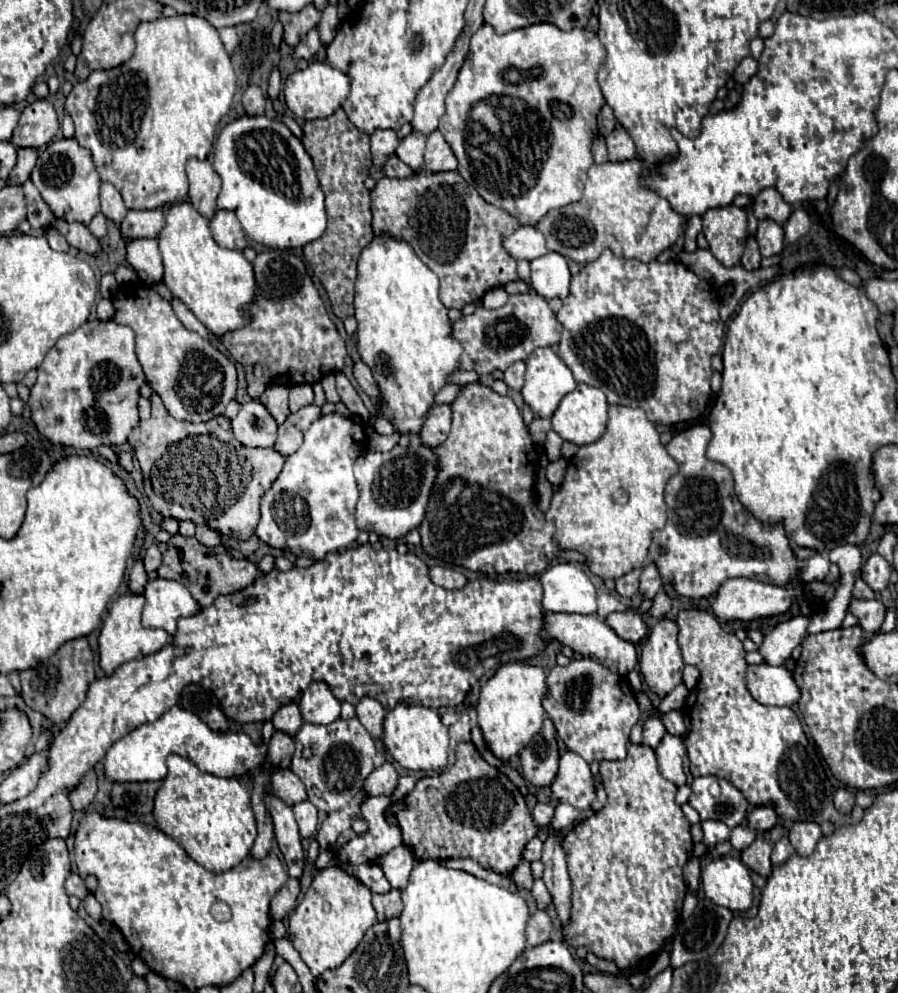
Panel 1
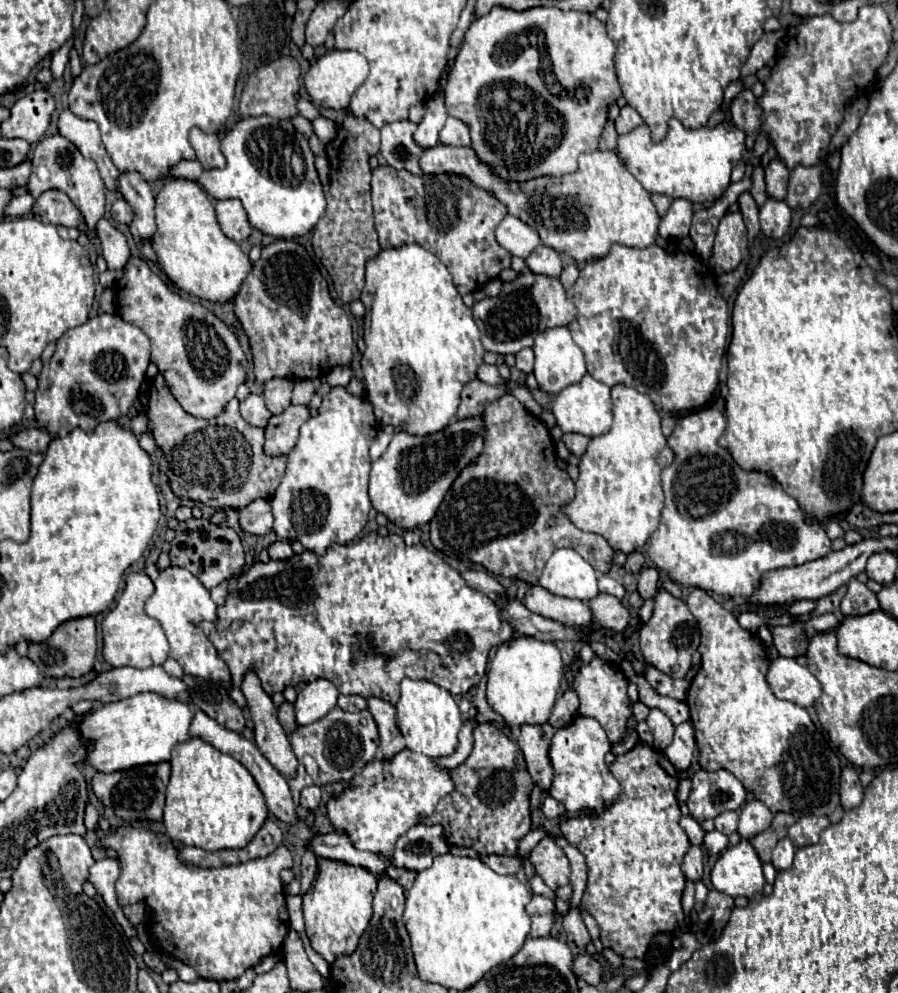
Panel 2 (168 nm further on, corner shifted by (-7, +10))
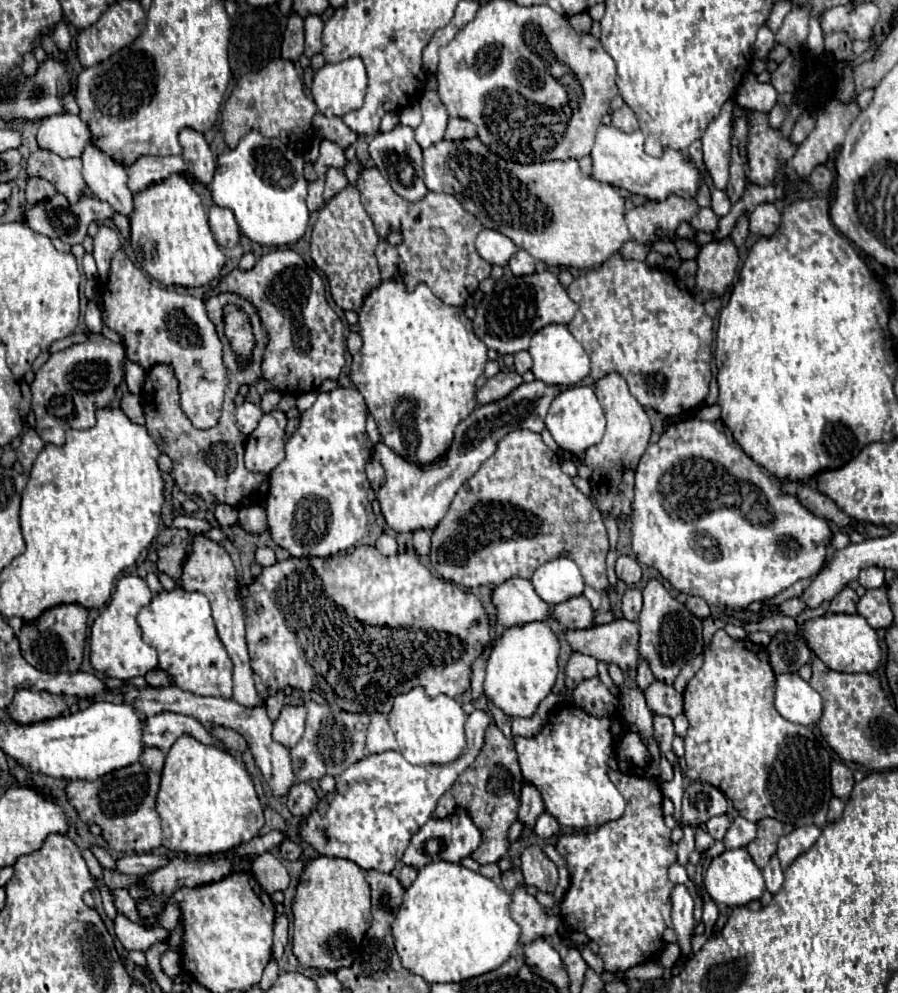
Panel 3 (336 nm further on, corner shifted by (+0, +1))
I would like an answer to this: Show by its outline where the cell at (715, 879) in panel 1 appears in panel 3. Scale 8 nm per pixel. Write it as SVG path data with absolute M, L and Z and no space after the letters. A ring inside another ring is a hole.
M732 849L732 851L724 851L722 855L712 859L712 863L704 875L704 887L716 903L728 905L728 907L738 907L738 905L748 905L750 901L762 897L764 879L746 849Z

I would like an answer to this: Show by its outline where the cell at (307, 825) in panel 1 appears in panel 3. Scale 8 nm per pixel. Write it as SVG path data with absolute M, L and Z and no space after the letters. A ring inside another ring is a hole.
M300 783L300 785L294 785L288 793L288 809L292 815L296 817L306 817L310 815L310 811L314 809L316 805L316 793L314 789L308 785L308 783Z

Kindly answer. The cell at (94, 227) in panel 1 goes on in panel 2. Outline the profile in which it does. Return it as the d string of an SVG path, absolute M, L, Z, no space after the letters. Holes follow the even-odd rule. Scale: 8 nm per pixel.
M101 218L97 224L97 236L101 240L101 254L107 262L107 270L121 270L131 256L125 234L119 232L107 218Z

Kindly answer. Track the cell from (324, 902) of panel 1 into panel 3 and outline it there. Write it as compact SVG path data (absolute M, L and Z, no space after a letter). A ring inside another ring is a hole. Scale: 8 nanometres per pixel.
M316 857L302 871L292 905L294 955L304 967L336 971L354 961L354 953L370 925L370 887L364 871L348 859Z

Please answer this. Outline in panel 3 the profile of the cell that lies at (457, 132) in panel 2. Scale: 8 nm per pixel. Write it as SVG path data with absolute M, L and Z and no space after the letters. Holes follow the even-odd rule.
M464 119L448 121L448 129L444 135L446 141L462 141L462 139L472 139L472 137L476 137L476 129L470 121L464 121Z

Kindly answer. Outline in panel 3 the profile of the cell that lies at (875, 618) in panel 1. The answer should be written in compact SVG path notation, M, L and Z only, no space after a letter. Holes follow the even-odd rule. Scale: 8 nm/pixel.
M846 587L840 591L840 595L836 595L830 601L828 613L856 613L856 603L858 603L858 595L854 589Z

